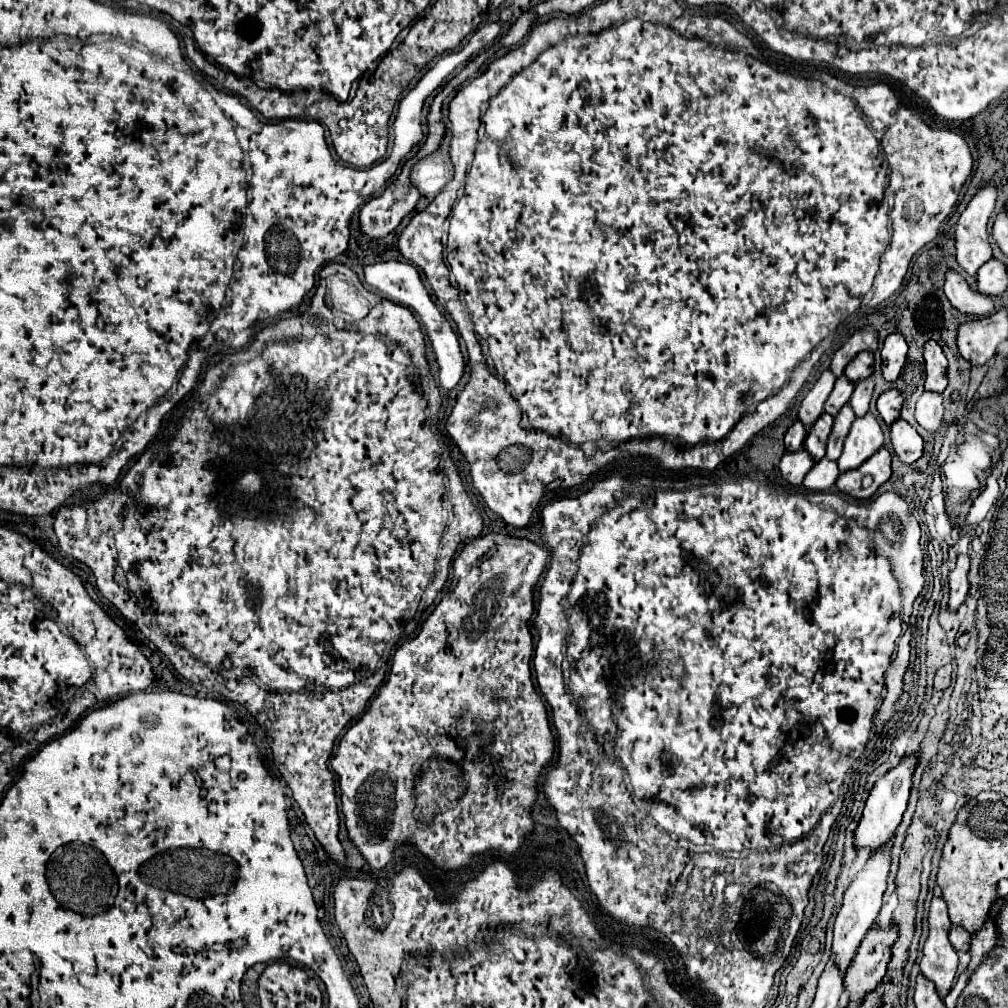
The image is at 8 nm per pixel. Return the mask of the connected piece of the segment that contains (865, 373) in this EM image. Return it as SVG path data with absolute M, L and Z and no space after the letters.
M864 351L864 353L856 355L856 357L848 363L848 367L844 369L844 375L846 375L852 383L858 383L858 381L870 377L872 371L874 371L874 355L868 353L868 351Z

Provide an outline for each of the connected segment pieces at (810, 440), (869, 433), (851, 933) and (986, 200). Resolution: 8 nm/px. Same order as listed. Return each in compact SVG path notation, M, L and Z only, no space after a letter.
M822 413L818 417L818 421L812 425L808 437L806 437L806 445L804 449L810 453L810 457L814 461L820 461L824 457L824 451L826 451L826 441L828 441L828 435L832 431L832 417L828 413Z
M872 413L858 417L844 441L844 451L838 459L840 471L858 469L866 459L870 459L882 447L884 435Z
M888 847L880 849L878 853L874 853L864 869L860 871L860 875L850 883L850 887L846 889L844 893L844 901L842 901L842 907L836 915L836 923L834 923L834 941L832 941L832 961L834 965L846 973L846 969L850 967L856 951L858 951L858 945L862 943L864 935L874 927L876 923L876 917L878 917L878 911L882 907L882 895L886 891L886 877L888 877L888 869L890 869L890 855L888 855Z
M982 187L972 201L968 203L968 207L964 209L964 213L960 215L958 223L956 223L956 259L958 263L964 267L964 271L968 271L972 277L976 275L976 271L980 269L980 265L984 265L986 261L992 259L992 247L988 241L988 219L992 215L996 205L996 187Z

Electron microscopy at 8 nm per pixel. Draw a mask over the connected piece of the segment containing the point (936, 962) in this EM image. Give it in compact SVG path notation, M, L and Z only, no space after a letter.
M934 897L928 915L930 933L922 949L920 971L934 981L940 997L946 997L954 985L956 969L958 969L958 953L954 951L948 933L950 933L950 917L948 917L948 903L944 897Z

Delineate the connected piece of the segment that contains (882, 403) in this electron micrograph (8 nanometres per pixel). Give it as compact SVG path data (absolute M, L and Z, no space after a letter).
M890 389L878 397L878 413L884 419L886 425L892 425L896 419L900 419L902 409L902 395L896 389Z

